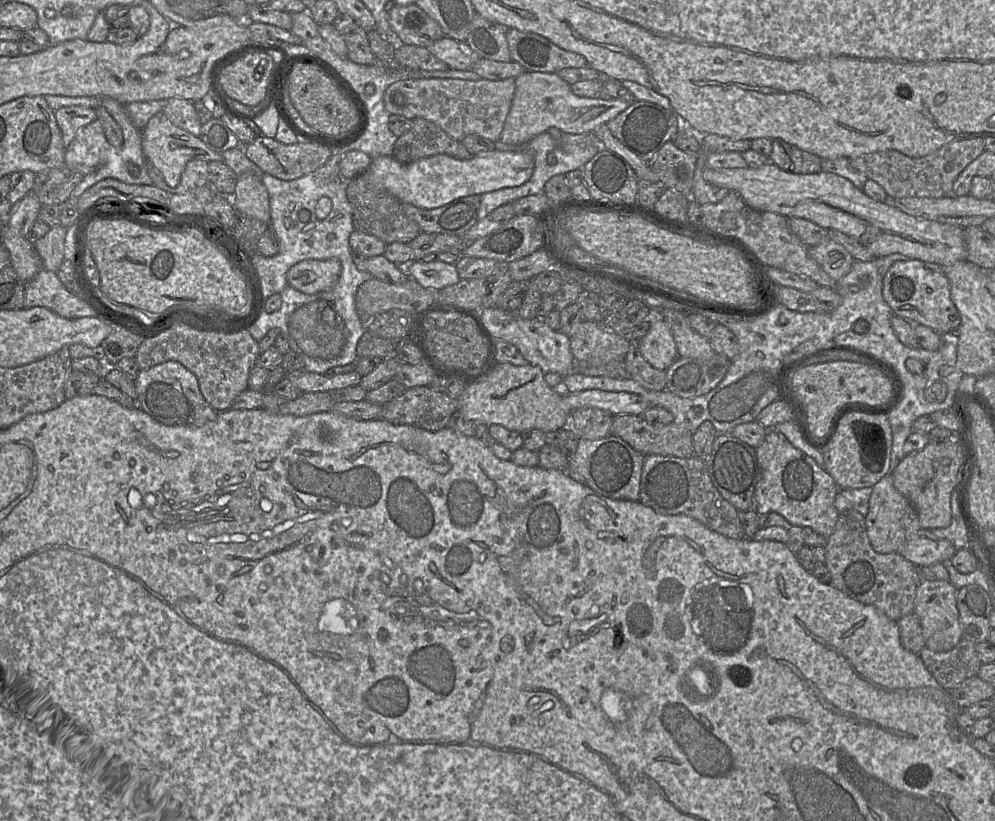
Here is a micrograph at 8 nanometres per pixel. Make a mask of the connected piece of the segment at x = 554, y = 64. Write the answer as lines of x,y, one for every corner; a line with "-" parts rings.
508,28
507,39
512,60
519,63
524,71
557,73
587,64
582,55
565,50
534,32

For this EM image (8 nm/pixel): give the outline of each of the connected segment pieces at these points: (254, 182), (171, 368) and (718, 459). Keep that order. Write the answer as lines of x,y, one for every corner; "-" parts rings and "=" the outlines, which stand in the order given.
250,173
239,175
231,200
238,213
260,220
270,226
269,194
261,177
=
170,360
141,369
135,379
135,386
138,407
163,424
203,426
219,414
204,398
196,375
178,361
=
719,433
713,443
710,456
704,459
706,469
722,497
738,511
755,510
754,492
761,478
756,451
730,433

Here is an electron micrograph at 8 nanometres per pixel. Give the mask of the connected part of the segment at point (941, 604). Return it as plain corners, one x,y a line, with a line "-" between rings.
923,579
916,590
914,613
922,627
925,647
935,652
953,649
962,639
959,613
956,606
957,589
950,581

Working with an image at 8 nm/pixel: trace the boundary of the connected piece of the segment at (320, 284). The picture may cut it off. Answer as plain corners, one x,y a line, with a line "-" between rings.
336,258
307,259
288,270
287,283
305,294
315,294
333,288
341,271
341,262

